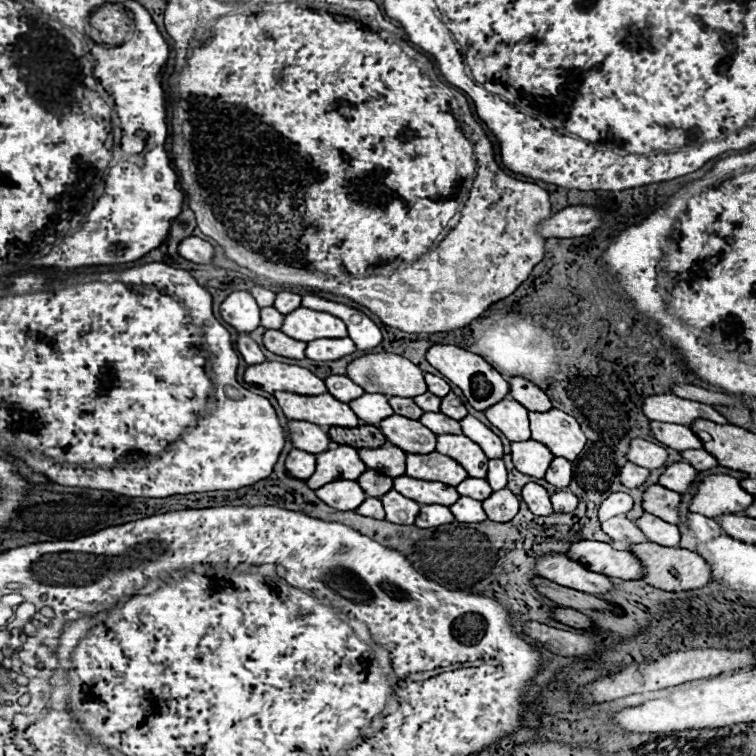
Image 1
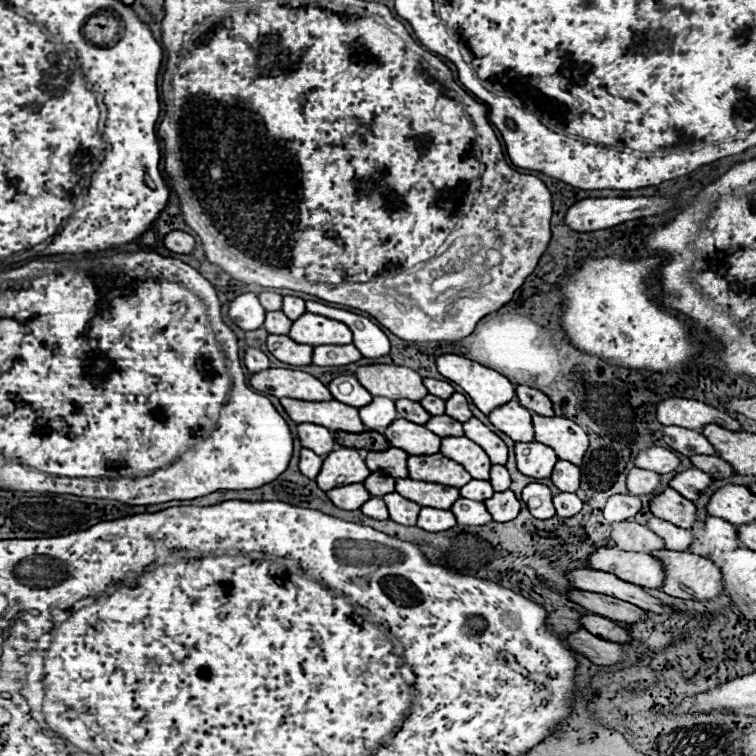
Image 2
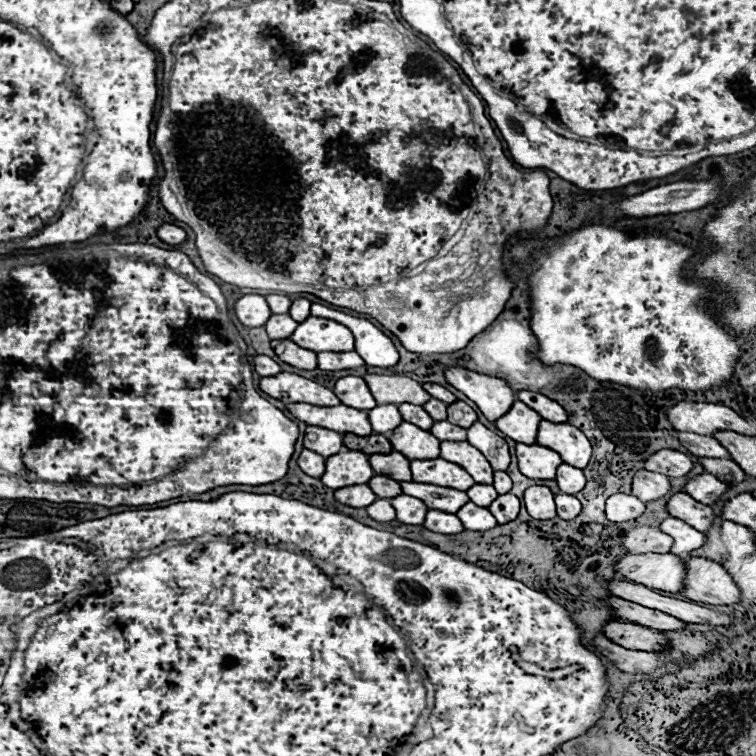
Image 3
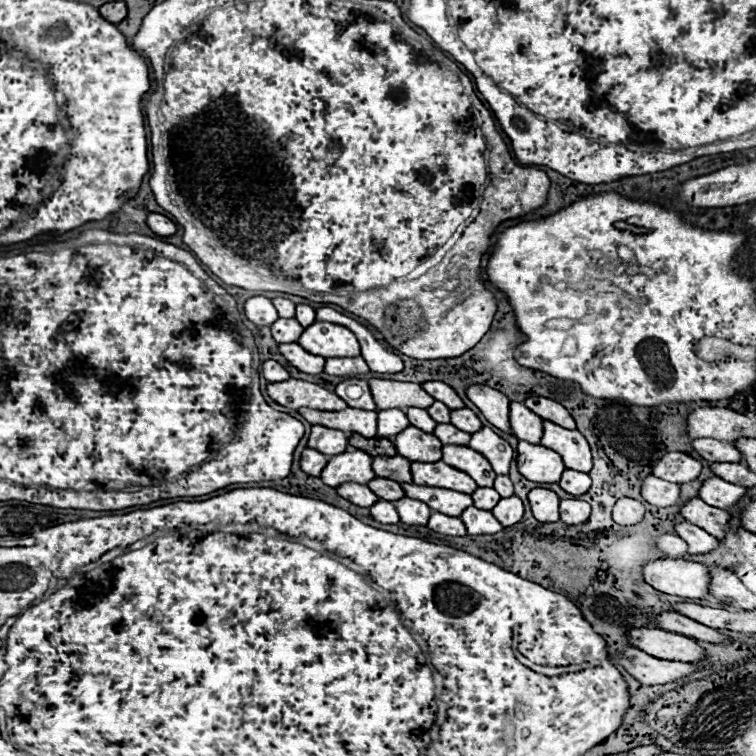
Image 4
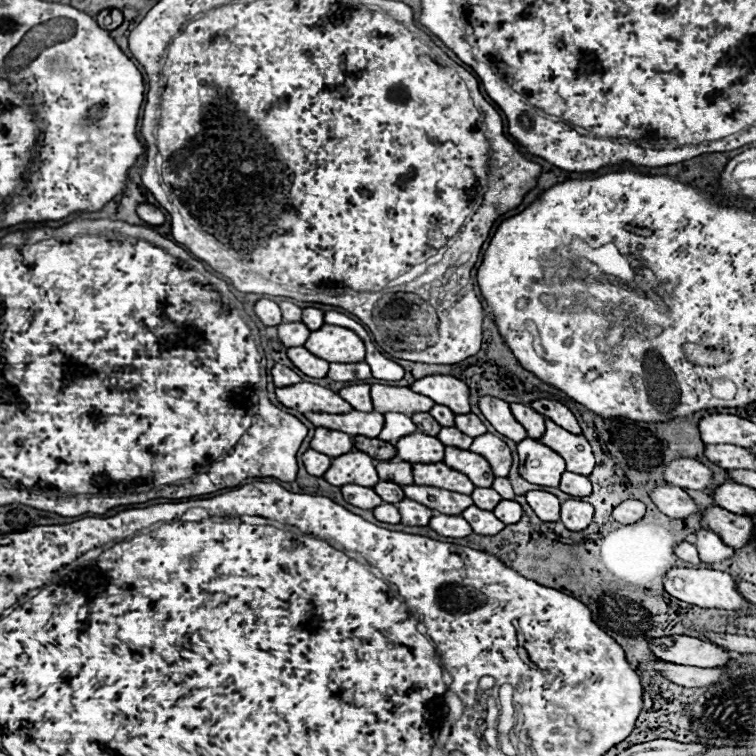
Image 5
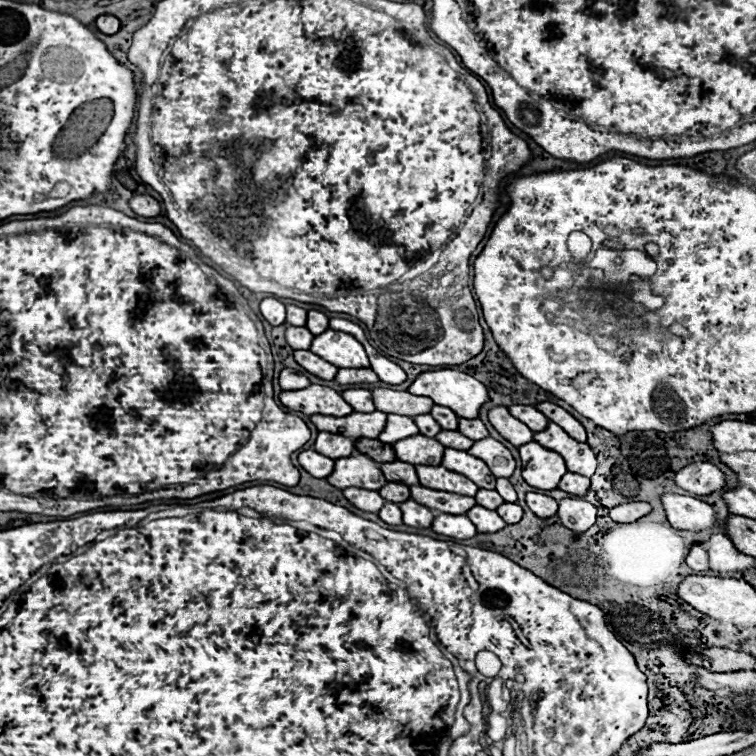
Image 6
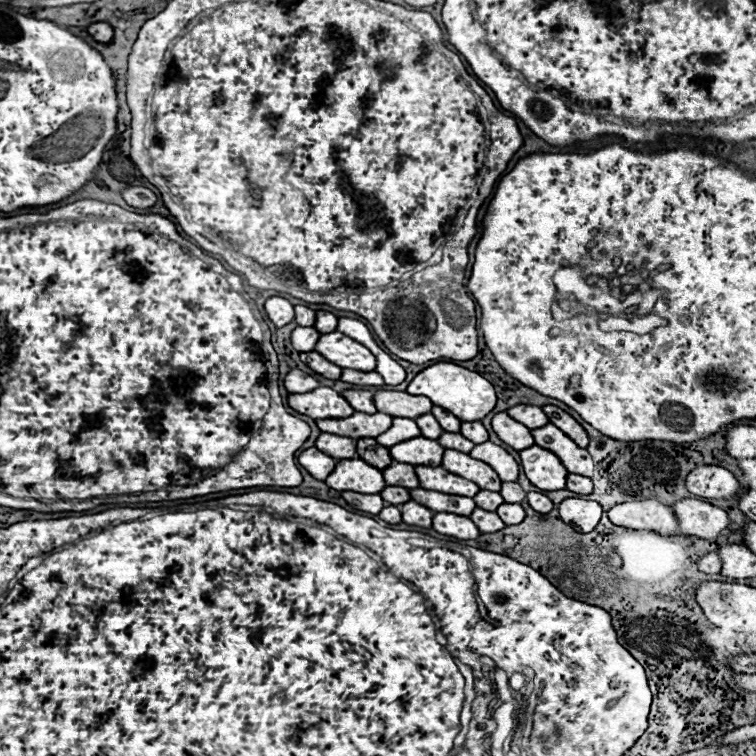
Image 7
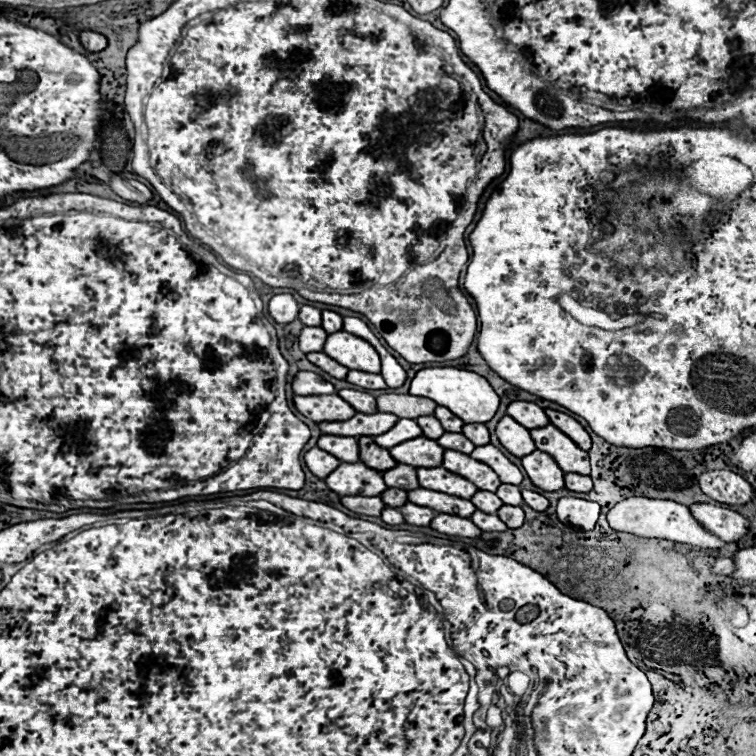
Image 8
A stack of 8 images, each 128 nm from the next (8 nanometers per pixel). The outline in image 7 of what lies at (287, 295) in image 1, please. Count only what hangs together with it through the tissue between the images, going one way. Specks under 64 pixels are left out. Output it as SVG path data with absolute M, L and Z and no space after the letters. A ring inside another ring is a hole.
M318 310L318 312L316 312L316 324L314 324L314 328L316 328L320 334L334 332L334 330L336 330L336 324L338 324L338 318L336 318L332 312L324 312L324 310Z

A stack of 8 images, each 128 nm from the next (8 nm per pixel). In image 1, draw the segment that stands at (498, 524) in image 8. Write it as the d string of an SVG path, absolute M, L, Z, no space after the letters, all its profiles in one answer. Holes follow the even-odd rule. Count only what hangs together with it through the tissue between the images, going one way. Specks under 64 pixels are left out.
M460 496L460 500L450 506L450 512L454 514L454 518L458 522L484 522L484 520L488 520L486 512L482 510L482 502L468 498L468 496Z

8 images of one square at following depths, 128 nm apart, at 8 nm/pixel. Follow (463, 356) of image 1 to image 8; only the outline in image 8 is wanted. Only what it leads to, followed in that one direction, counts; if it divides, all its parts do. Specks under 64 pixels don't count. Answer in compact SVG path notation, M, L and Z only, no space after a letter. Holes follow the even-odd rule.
M504 416L498 426L496 426L496 436L500 440L500 444L512 452L514 456L522 458L526 456L526 452L534 452L534 440L530 438L530 432L518 424L516 420L512 420L510 416Z

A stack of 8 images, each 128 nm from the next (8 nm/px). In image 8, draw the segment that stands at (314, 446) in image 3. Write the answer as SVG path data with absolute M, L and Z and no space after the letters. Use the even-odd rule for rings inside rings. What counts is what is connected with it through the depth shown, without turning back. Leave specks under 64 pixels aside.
M322 434L318 440L318 448L326 450L326 452L334 452L334 456L338 456L338 460L360 460L358 454L358 438L352 436L330 436L330 434Z

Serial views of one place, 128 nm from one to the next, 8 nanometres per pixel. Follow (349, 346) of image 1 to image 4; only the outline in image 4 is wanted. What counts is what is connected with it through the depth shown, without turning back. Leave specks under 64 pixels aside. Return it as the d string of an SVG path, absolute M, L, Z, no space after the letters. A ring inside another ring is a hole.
M358 356L358 358L326 358L324 372L330 376L350 378L356 374L366 374L366 372L370 372L370 368L362 360L362 356Z

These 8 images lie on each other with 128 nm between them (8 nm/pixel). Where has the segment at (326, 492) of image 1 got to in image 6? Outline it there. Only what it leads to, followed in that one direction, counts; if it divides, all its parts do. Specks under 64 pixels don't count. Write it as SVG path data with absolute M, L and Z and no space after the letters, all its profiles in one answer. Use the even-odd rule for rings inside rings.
M346 488L344 496L348 498L350 504L354 504L356 508L364 510L364 512L380 512L384 498L374 492L374 490L362 490L362 488Z

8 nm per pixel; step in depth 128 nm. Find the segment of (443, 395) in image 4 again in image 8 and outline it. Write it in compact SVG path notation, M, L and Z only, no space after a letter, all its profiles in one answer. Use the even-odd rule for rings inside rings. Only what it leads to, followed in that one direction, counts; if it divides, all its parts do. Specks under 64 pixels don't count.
M450 366L420 370L410 384L410 394L424 396L424 398L434 400L440 406L446 406L460 420L464 420L464 424L492 420L492 416L496 414L498 404L500 404L498 394L492 390L492 386L482 376L468 372L468 370L460 370L460 368L450 368Z

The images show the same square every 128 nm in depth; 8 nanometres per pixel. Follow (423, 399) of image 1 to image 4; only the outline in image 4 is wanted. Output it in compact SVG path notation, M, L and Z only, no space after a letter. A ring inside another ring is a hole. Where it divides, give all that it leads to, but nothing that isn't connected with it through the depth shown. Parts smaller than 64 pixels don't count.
M434 402L430 408L428 408L428 412L430 412L430 416L438 422L438 424L446 424L446 422L450 422L450 408L446 408L442 402ZM430 410L434 410L434 412L430 412Z

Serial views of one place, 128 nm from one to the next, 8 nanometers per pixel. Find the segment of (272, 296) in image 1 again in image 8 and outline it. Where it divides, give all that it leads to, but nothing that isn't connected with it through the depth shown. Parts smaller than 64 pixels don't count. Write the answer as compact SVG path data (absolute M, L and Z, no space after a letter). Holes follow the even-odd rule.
M302 306L298 320L306 326L306 324L320 324L322 322L322 310L314 308L314 306Z

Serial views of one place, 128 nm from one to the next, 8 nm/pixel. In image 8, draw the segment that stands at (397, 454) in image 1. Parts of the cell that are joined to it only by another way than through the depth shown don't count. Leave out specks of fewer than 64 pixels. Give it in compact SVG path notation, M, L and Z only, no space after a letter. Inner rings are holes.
M396 464L394 468L384 472L384 480L388 488L402 488L402 490L414 490L420 488L416 480L416 468L406 464Z

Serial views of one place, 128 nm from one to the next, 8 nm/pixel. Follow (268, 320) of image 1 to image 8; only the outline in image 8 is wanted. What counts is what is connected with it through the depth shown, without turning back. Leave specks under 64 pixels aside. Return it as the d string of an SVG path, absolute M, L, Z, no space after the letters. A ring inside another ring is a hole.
M304 326L298 340L300 340L300 348L302 352L322 352L322 344L326 342L326 332L320 326Z

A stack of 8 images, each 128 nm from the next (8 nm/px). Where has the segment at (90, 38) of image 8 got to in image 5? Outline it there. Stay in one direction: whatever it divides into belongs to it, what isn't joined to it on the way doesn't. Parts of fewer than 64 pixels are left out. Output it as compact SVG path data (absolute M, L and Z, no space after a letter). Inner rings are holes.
M104 10L96 16L98 24L104 28L104 30L116 30L120 24L122 24L122 12L120 10Z

